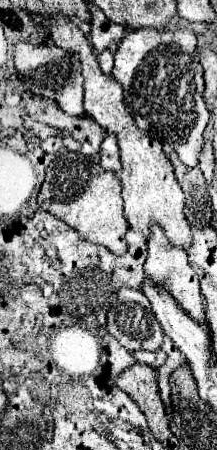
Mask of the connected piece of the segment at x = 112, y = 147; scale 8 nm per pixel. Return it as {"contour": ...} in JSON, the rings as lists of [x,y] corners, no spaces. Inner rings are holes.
{"contour":[[[107,134],[107,138],[101,144],[101,166],[105,170],[119,172],[121,170],[121,156],[119,156],[119,144],[113,134]]]}

